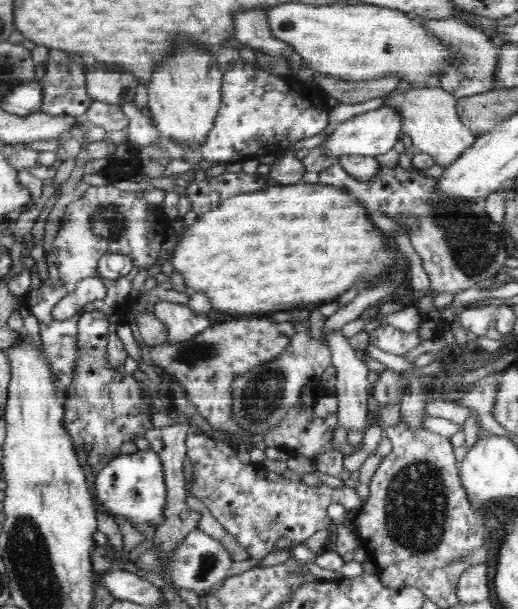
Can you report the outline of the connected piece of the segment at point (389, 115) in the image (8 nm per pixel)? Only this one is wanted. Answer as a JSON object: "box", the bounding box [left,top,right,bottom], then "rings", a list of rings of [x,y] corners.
{"box":[321,105,401,158],"rings":[[[384,105],[380,109],[357,115],[349,119],[349,121],[345,121],[345,123],[339,124],[333,131],[333,134],[321,147],[325,150],[324,157],[332,155],[338,158],[343,154],[376,156],[377,154],[387,153],[393,149],[401,133],[401,115],[391,107]]]}

